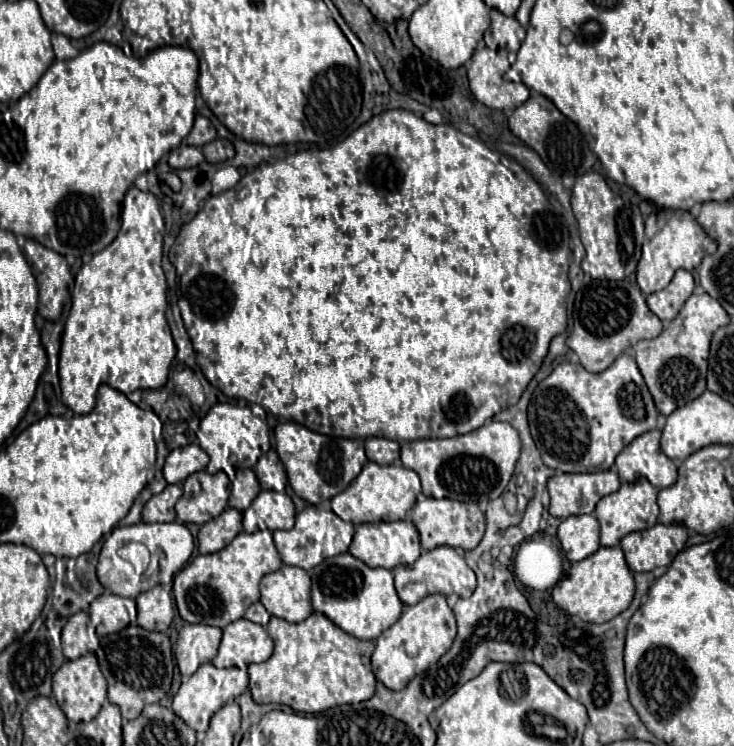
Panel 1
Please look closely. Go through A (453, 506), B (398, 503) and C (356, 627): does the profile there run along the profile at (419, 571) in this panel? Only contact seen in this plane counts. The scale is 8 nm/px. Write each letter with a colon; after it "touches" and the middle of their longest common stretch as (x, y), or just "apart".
A: touches (445, 545)
B: apart
C: touches (396, 589)

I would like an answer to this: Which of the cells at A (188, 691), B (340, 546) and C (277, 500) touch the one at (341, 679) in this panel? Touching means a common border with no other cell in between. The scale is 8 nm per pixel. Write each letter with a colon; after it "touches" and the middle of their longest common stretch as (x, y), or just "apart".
A: touches (248, 679)
B: apart
C: apart

